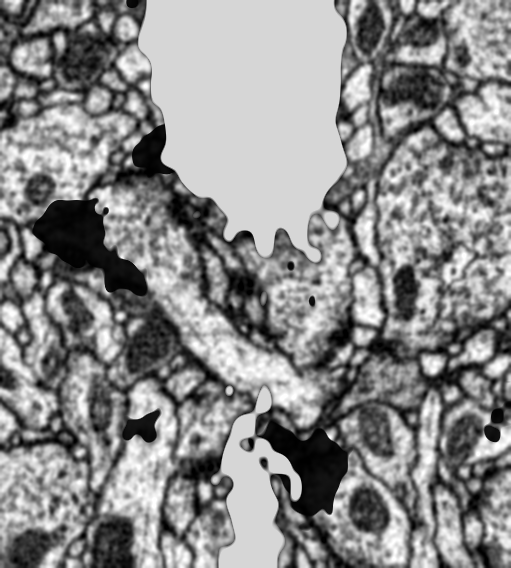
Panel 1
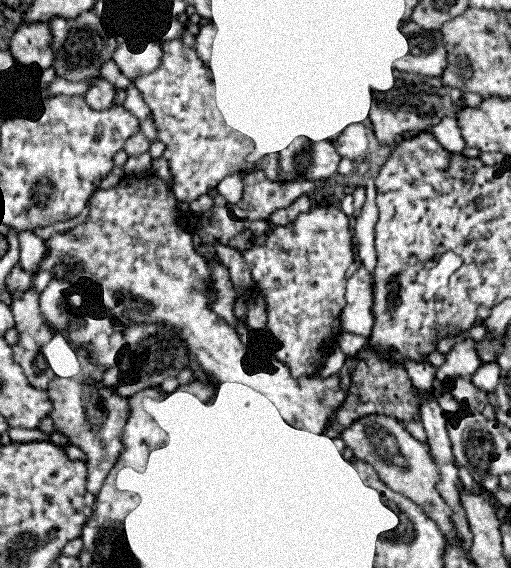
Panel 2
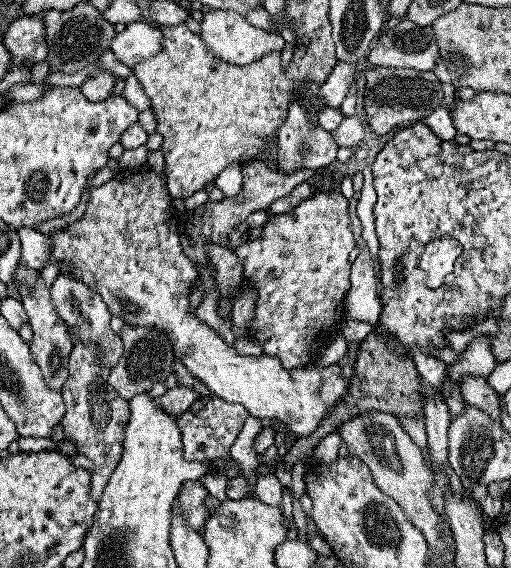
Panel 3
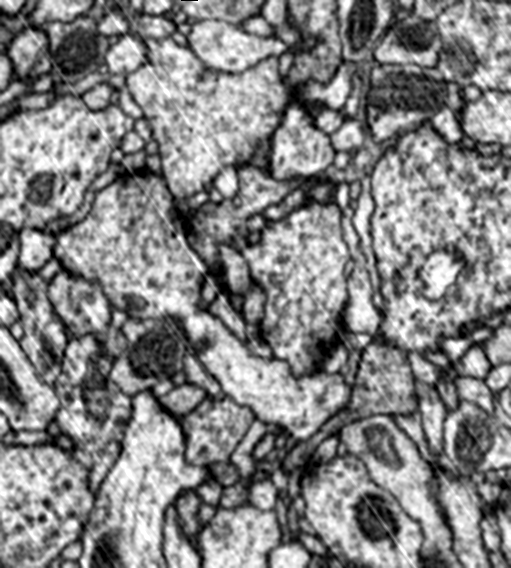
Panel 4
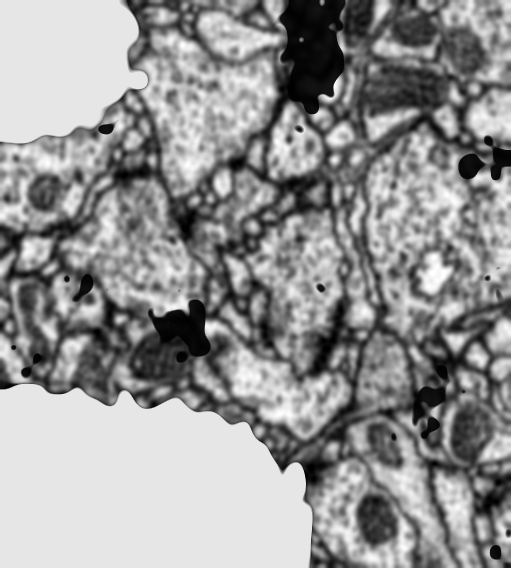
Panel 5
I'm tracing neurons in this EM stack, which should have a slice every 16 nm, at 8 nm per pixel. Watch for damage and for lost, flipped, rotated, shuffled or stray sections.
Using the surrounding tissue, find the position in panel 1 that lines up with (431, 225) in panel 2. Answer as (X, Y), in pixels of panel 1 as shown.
(437, 220)

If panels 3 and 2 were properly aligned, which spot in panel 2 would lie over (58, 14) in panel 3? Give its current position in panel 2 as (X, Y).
(63, 23)

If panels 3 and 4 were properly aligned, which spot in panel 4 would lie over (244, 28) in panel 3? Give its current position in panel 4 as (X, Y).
(235, 36)

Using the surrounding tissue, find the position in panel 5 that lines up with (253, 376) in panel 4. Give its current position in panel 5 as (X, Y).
(259, 378)

